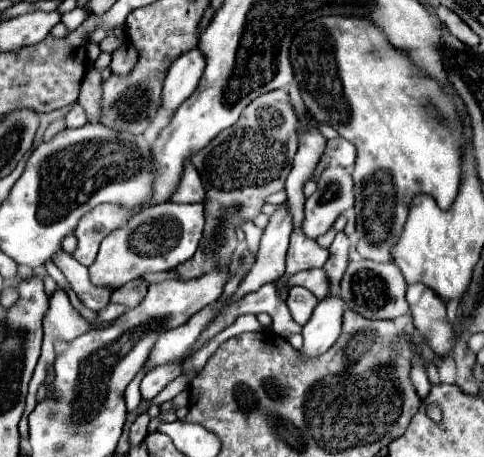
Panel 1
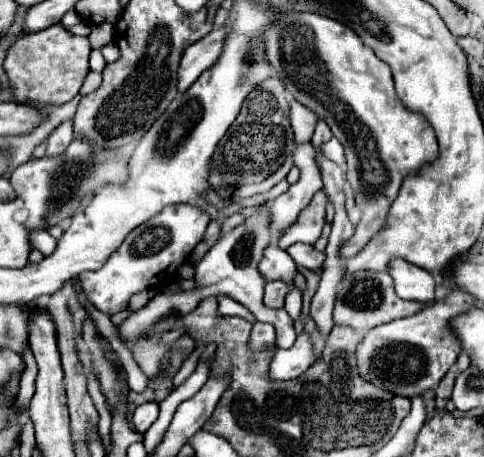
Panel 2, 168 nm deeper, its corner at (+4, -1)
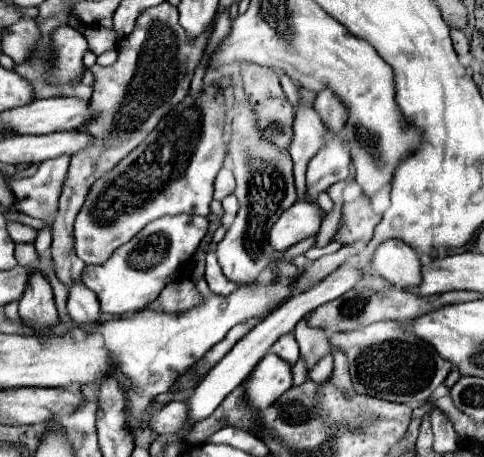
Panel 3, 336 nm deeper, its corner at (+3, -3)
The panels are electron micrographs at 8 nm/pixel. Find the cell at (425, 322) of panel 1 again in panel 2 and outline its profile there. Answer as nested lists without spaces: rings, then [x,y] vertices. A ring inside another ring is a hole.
[[[400,258],[390,262],[390,276],[394,278],[396,284],[396,294],[404,300],[414,300],[420,304],[430,304],[434,302],[434,278],[430,272],[404,262]]]

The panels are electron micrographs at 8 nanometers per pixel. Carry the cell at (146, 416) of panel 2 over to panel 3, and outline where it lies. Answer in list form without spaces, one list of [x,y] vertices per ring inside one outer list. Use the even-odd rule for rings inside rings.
[[[169,402],[159,412],[155,412],[151,420],[151,428],[157,434],[171,434],[175,428],[183,426],[187,420],[187,404],[185,402]]]

